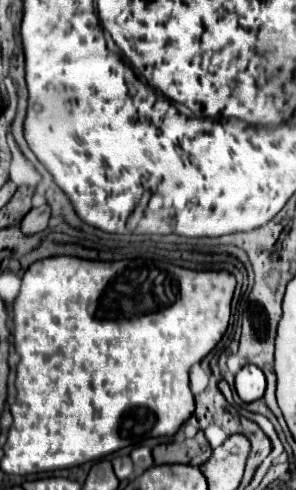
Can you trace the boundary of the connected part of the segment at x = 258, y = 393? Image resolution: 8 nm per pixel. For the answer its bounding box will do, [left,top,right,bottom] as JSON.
[236,364,266,402]

